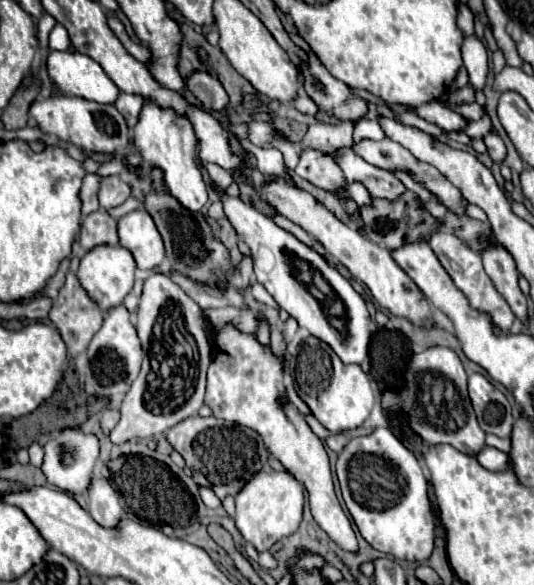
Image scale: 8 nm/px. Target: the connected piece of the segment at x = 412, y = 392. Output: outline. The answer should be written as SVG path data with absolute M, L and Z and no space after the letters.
M432 347L432 349L422 351L420 355L414 355L410 365L406 367L404 381L406 383L404 383L404 387L400 391L384 391L382 401L380 401L380 407L382 407L384 413L394 415L394 417L404 415L408 419L410 429L416 435L420 435L426 443L434 443L434 445L448 443L448 445L452 445L458 451L468 453L468 455L476 455L484 447L484 431L480 429L480 425L476 421L476 415L474 415L474 409L470 405L470 399L468 399L466 371L464 371L458 355L452 349Z

